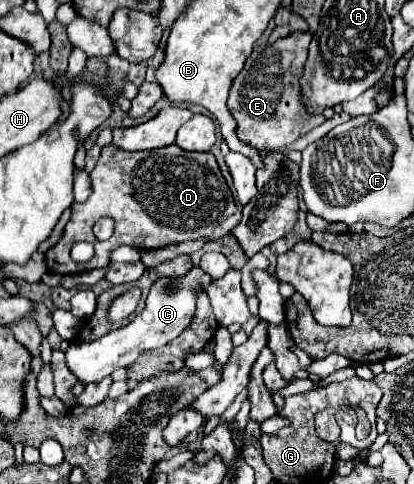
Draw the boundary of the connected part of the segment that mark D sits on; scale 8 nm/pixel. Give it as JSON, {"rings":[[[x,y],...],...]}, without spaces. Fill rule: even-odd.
{"rings":[[[110,144],[102,148],[98,164],[90,172],[90,182],[92,194],[86,202],[72,204],[72,218],[64,226],[62,238],[46,252],[46,266],[52,274],[66,276],[106,268],[110,264],[110,252],[118,246],[158,250],[198,238],[214,242],[226,236],[242,218],[212,152],[186,152],[176,144],[160,150],[124,152]],[[114,208],[118,208],[118,220],[114,220],[116,228],[112,238],[106,242],[94,240],[94,222],[104,216],[112,218]],[[80,240],[92,242],[96,248],[96,256],[86,264],[70,260],[70,248]]]}

